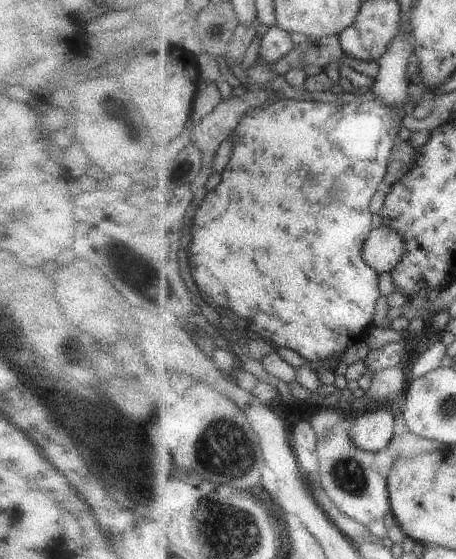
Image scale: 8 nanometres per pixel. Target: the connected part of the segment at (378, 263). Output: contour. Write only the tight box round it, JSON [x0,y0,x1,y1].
[364,225,405,274]

